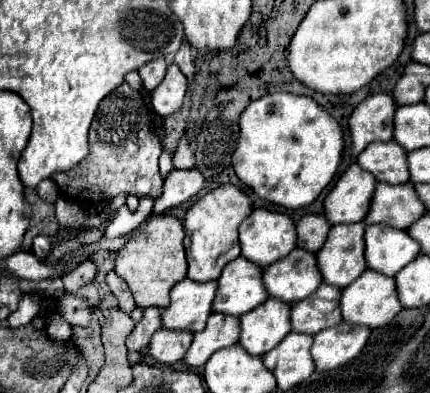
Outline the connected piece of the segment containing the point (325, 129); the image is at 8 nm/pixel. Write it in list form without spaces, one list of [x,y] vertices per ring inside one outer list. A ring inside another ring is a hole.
[[[276,92],[262,96],[242,112],[240,116],[240,136],[236,142],[236,150],[232,154],[232,168],[236,176],[262,200],[282,206],[286,210],[298,210],[302,206],[312,204],[320,192],[332,182],[340,158],[342,158],[342,128],[340,124],[324,110],[320,108],[312,98],[308,96],[296,96],[288,92]]]

